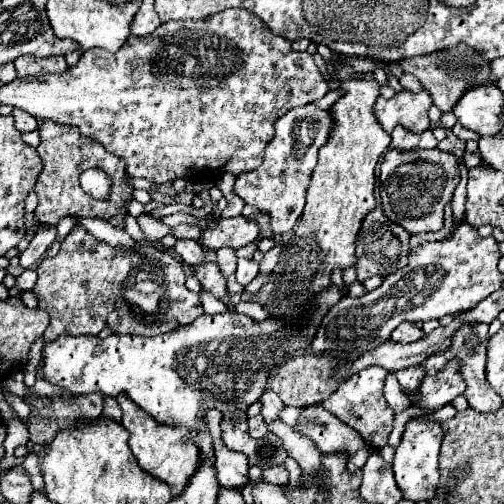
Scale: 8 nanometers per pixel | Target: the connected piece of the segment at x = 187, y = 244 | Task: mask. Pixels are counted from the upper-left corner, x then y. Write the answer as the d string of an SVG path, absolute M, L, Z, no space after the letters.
M178 240L176 246L174 246L174 252L184 262L188 262L192 266L200 266L200 262L208 262L204 248L198 242L194 242L194 240Z

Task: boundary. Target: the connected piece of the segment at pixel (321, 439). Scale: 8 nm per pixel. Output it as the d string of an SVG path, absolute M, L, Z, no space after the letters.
M320 404L304 408L296 430L312 438L320 452L356 454L356 450L364 446L364 440L356 430L340 422L336 416L328 414L328 410L324 410Z

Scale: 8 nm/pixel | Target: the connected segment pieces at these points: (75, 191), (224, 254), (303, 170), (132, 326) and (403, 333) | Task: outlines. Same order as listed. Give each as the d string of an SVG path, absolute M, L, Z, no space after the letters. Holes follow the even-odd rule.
M46 120L40 123L41 129L38 129L40 144L36 150L44 164L44 170L34 188L38 194L38 208L34 210L38 222L46 226L56 226L60 218L74 216L74 218L102 218L112 226L124 228L124 220L128 216L128 210L124 208L132 200L132 188L126 184L128 174L125 162L114 154L108 154L104 146L100 146L98 142L84 138L84 134L80 134L76 126L65 125L70 129L64 129L65 126L60 125L62 124ZM88 168L102 168L108 176L112 176L114 186L108 200L93 199L92 196L84 194L84 190L80 188L78 176Z
M220 248L218 250L218 266L224 276L230 276L236 272L236 252L232 248Z
M306 104L306 106L298 106L298 108L290 110L290 112L286 112L284 116L280 116L274 126L276 126L276 136L266 146L262 164L256 170L250 170L250 172L244 172L244 174L236 176L234 192L246 204L272 214L274 234L286 234L286 232L292 230L292 226L296 224L296 220L302 214L302 208L304 208L304 202L306 202L306 188L308 188L312 170L316 166L318 150L320 150L320 146L324 146L324 142L328 140L328 132L332 130L332 114L328 114L328 110L320 110L316 104Z
M74 228L62 240L60 252L54 258L44 258L38 264L38 282L34 294L38 296L38 308L50 314L50 326L44 332L46 342L58 338L60 334L100 334L102 328L110 328L116 334L140 334L156 336L184 326L204 314L198 294L190 292L184 282L184 272L180 264L162 250L154 246L132 248L112 248L106 242L98 242L84 228ZM140 270L162 270L162 282L168 286L168 310L164 308L162 320L152 314L148 316L142 308L130 304L124 298L128 278Z
M408 322L400 324L400 326L392 332L392 340L394 340L394 342L402 342L402 344L410 344L410 342L416 342L416 340L420 340L420 338L424 338L422 328L418 328L416 324L408 324Z

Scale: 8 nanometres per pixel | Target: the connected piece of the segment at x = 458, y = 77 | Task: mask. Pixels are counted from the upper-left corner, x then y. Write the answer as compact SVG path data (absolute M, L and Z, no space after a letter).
M452 46L452 48L444 48L426 56L416 56L416 58L404 58L398 62L400 68L412 76L416 76L424 88L430 92L434 104L442 110L442 112L450 112L452 106L460 100L460 94L464 94L464 90L468 90L468 86L482 86L482 84L496 84L496 80L492 80L492 68L490 62L482 58L482 54L478 50L470 50L470 46Z

